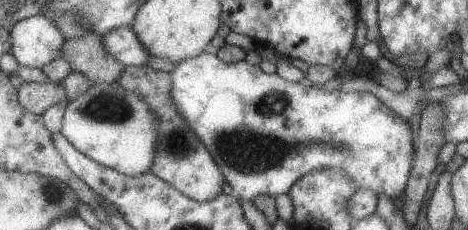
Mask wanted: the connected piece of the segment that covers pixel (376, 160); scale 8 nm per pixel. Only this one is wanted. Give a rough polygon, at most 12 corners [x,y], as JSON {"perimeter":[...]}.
{"perimeter":[[215,51],[171,73],[240,200],[338,169],[400,197],[409,123],[374,94]]}

